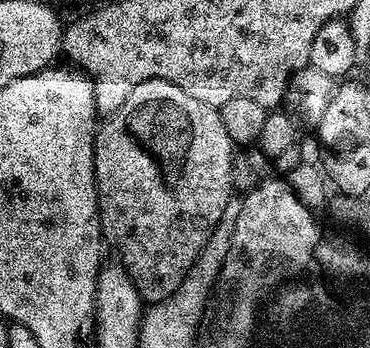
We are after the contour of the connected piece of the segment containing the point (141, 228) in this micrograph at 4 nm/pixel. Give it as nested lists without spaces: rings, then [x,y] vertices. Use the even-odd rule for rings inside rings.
[[[148,79],[140,83],[120,103],[120,107],[114,113],[109,114],[99,124],[94,134],[94,182],[98,188],[98,217],[102,220],[102,236],[105,244],[114,248],[117,260],[120,262],[130,281],[136,287],[136,291],[142,296],[143,302],[157,303],[168,299],[180,287],[180,283],[188,275],[190,268],[196,263],[200,251],[208,243],[212,231],[220,223],[220,215],[224,215],[224,207],[232,200],[232,186],[230,176],[232,175],[232,159],[236,152],[236,146],[232,139],[228,139],[228,130],[224,122],[220,120],[217,105],[200,103],[200,99],[192,99],[188,91],[180,91],[172,83],[164,79]]]

